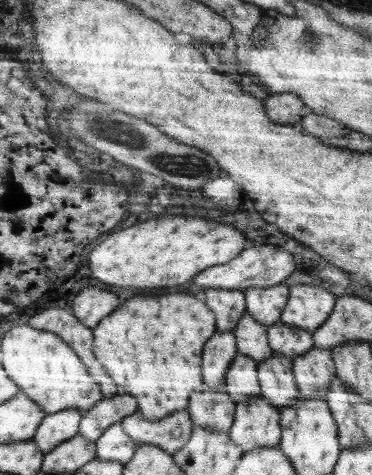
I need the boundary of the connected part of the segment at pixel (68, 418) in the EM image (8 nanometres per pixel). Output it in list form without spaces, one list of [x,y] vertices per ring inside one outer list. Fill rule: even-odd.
[[[76,409],[62,410],[59,413],[47,414],[46,419],[35,432],[34,440],[38,450],[43,454],[52,452],[58,445],[77,437],[80,419],[83,412]]]

